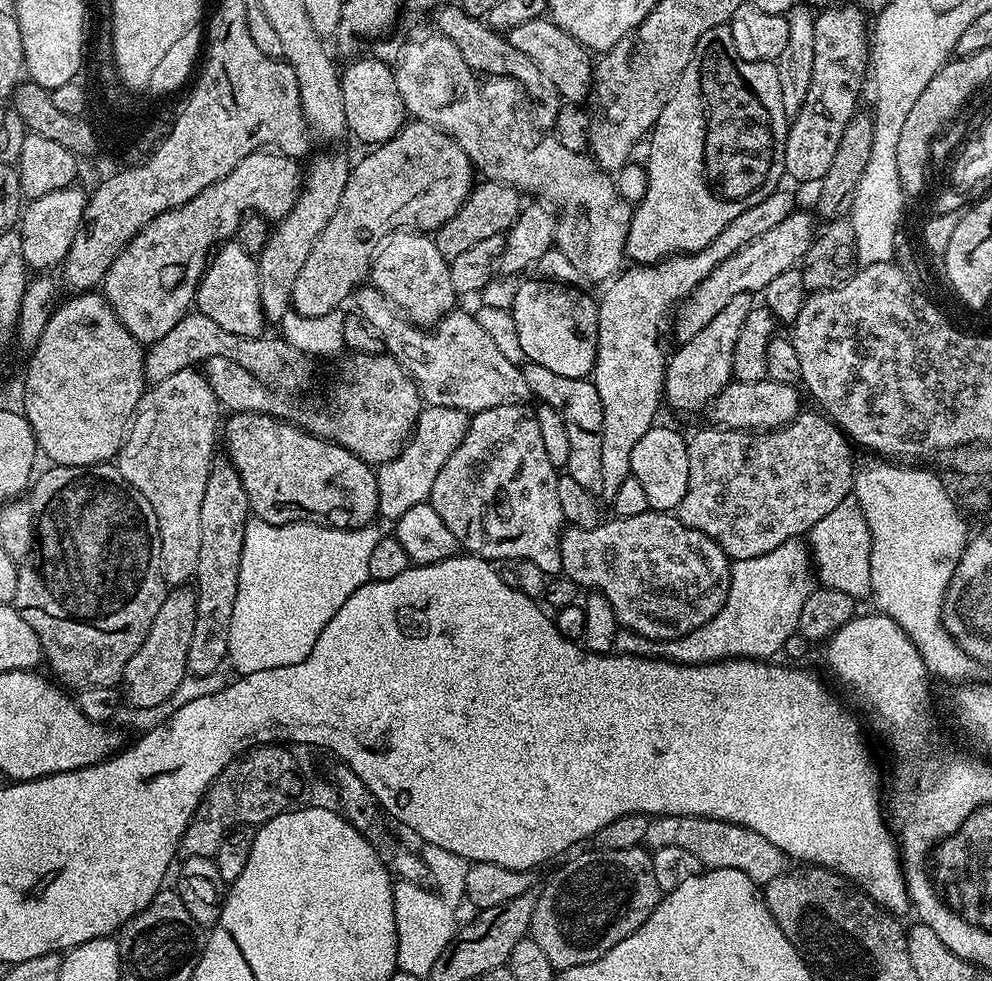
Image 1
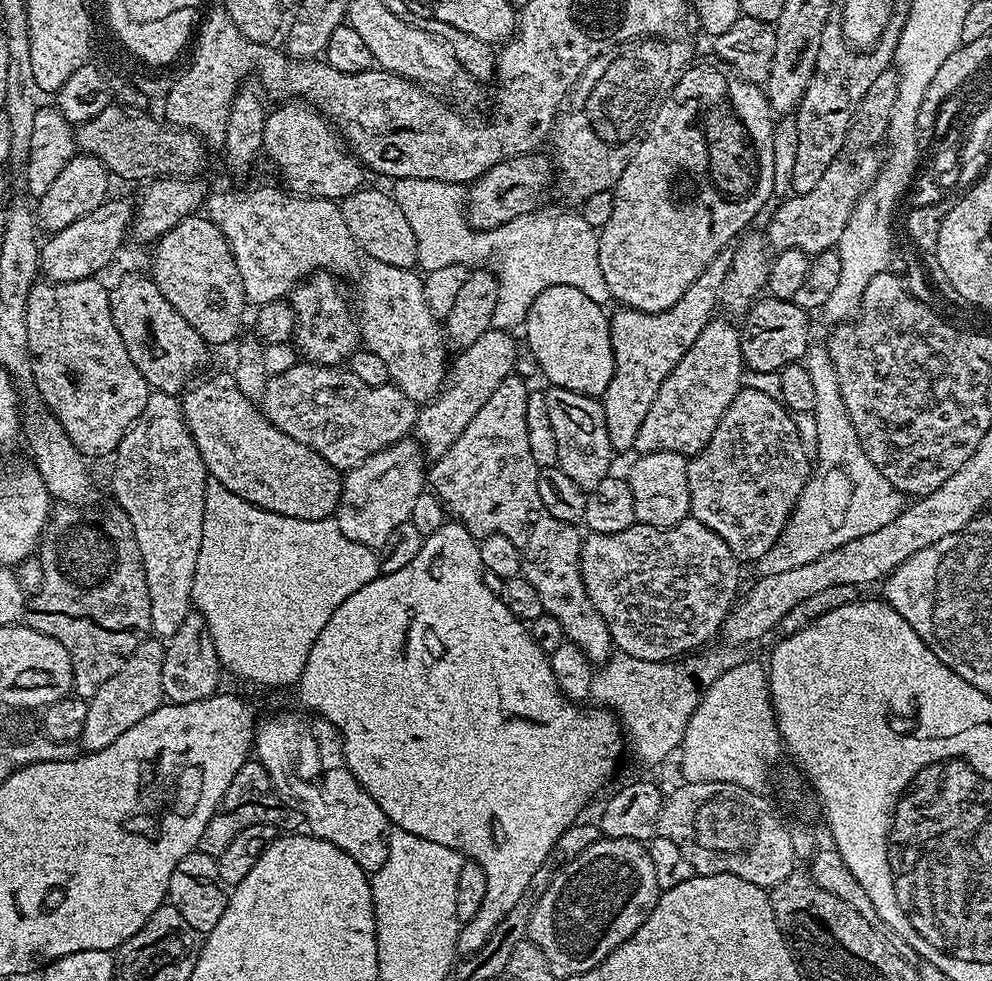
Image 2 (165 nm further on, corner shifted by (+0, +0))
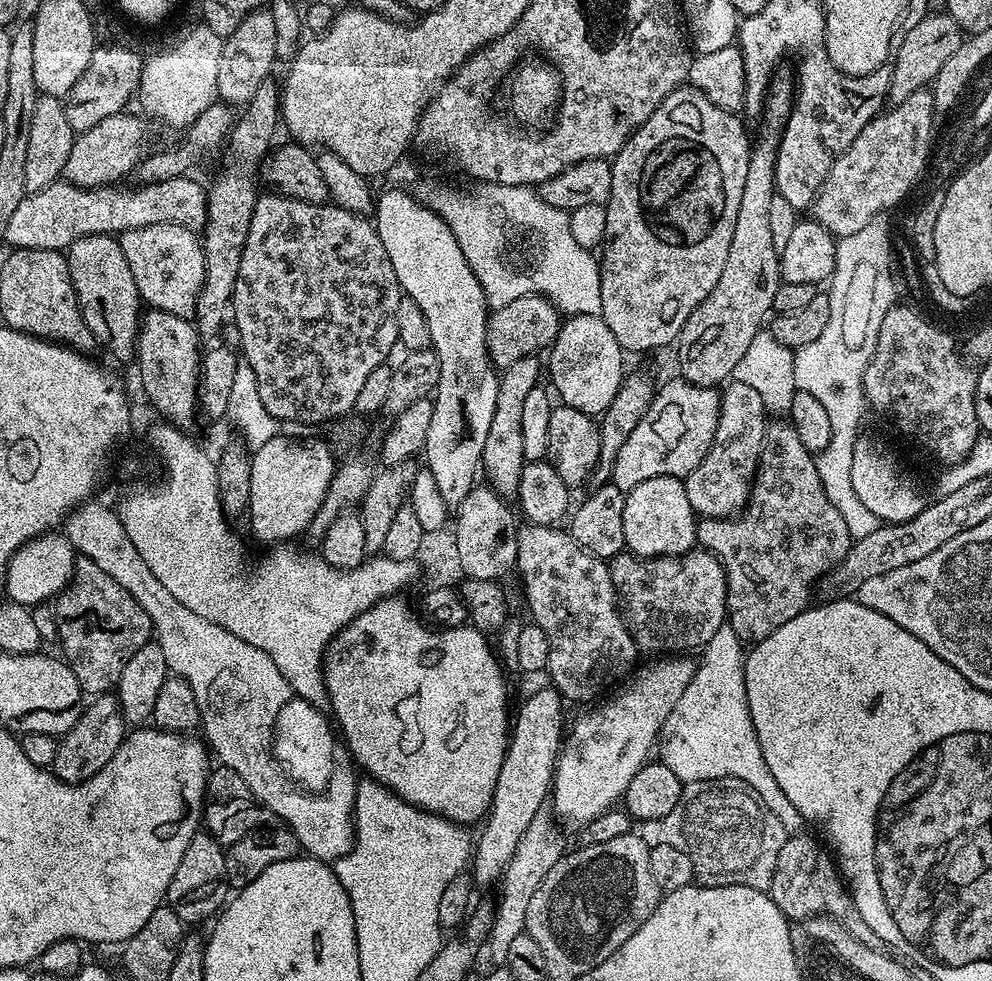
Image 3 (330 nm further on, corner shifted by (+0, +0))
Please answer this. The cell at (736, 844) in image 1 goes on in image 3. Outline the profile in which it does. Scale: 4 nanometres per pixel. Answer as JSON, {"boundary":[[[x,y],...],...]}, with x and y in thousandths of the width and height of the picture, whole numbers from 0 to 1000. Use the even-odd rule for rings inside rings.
{"boundary":[[[744,793],[693,796],[686,802],[683,822],[671,830],[667,844],[668,859],[683,862],[683,866],[696,875],[696,883],[700,883],[700,894],[709,904],[756,903],[765,909],[777,906],[780,883],[784,883],[784,871],[788,871],[788,862],[796,851],[786,835],[778,829],[776,822],[768,818],[766,810]]]}

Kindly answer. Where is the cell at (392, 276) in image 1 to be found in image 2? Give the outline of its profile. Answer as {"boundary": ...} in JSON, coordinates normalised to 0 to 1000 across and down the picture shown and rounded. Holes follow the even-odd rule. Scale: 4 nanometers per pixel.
{"boundary":[[[367,190],[342,205],[342,209],[345,222],[349,222],[349,230],[353,230],[353,239],[361,247],[361,251],[369,255],[369,259],[373,259],[373,263],[381,263],[381,267],[389,267],[402,273],[420,272],[421,251],[417,234],[413,234],[409,218],[405,218],[405,214],[390,195],[382,196],[379,192]]]}

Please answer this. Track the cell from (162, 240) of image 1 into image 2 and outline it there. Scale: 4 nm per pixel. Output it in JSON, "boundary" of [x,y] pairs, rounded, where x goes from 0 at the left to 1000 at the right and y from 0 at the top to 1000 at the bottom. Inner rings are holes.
{"boundary":[[[286,104],[283,110],[269,115],[266,120],[265,158],[274,162],[282,175],[287,191],[295,198],[323,201],[326,204],[346,204],[362,195],[369,178],[358,155],[349,150],[342,135],[330,118],[324,118],[314,106]]]}

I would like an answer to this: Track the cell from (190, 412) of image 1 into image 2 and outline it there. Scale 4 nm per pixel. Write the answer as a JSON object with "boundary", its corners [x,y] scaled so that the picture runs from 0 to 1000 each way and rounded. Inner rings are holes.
{"boundary":[[[154,399],[150,403],[147,414],[143,418],[143,422],[133,431],[129,441],[123,446],[123,451],[117,456],[115,462],[115,470],[117,474],[113,477],[113,502],[117,505],[120,521],[127,524],[127,528],[131,528],[133,539],[135,540],[135,548],[139,552],[139,561],[143,565],[143,577],[147,585],[147,597],[151,601],[151,638],[153,639],[152,647],[157,650],[168,650],[174,648],[179,642],[179,638],[183,638],[183,634],[188,634],[191,624],[195,623],[194,615],[194,598],[196,597],[196,577],[200,577],[200,561],[204,557],[204,532],[206,531],[206,509],[208,508],[208,499],[212,492],[210,477],[204,471],[204,463],[200,463],[200,455],[196,451],[196,446],[192,442],[190,432],[185,429],[185,418],[182,409],[177,404],[172,404],[166,400]]]}

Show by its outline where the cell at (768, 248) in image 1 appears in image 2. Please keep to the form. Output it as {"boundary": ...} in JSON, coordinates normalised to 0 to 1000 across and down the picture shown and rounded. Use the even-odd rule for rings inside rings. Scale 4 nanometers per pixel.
{"boundary":[[[876,153],[866,158],[863,165],[852,161],[836,163],[833,177],[829,177],[829,182],[822,190],[787,203],[772,231],[775,253],[808,255],[816,259],[842,254],[849,243],[849,234],[853,234],[853,226],[857,226],[857,218],[861,218],[863,207],[887,175],[889,163],[883,157]]]}

